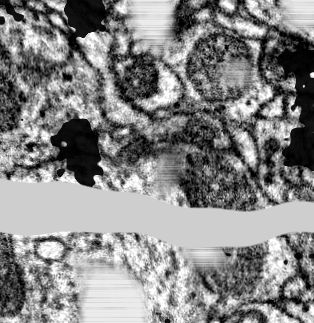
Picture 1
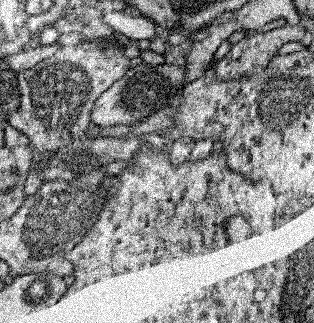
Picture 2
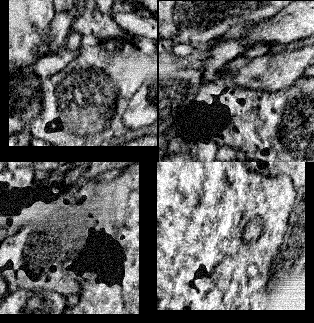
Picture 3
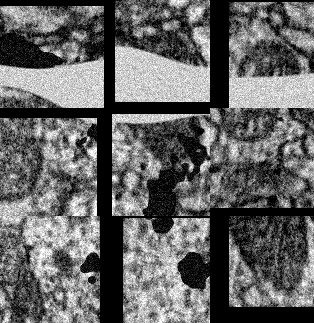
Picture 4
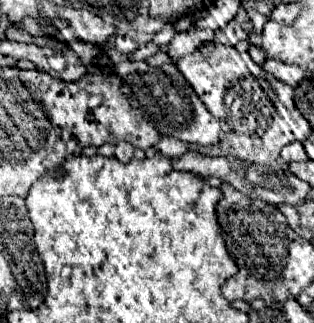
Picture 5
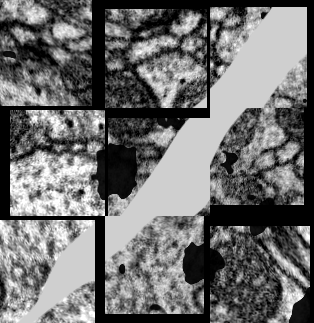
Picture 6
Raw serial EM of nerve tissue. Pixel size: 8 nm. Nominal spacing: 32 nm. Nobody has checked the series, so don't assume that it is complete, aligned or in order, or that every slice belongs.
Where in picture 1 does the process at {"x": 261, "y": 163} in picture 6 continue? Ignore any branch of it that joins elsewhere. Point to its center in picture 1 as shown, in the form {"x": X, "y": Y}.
{"x": 276, "y": 108}

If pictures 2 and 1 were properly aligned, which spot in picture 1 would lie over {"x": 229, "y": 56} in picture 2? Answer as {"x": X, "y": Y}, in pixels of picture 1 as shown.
{"x": 50, "y": 29}

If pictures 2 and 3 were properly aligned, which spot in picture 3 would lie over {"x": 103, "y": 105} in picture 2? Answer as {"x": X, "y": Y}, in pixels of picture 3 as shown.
{"x": 137, "y": 106}

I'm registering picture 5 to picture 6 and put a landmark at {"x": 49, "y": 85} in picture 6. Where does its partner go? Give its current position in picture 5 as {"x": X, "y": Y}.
{"x": 103, "y": 92}

